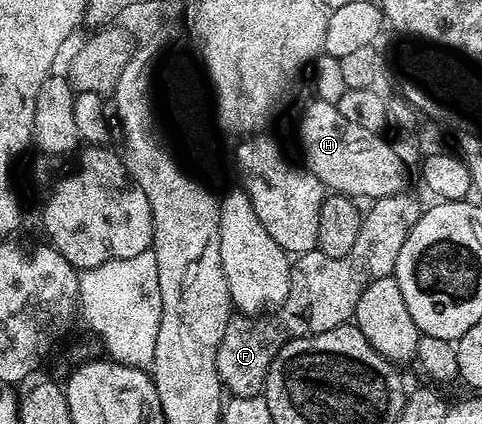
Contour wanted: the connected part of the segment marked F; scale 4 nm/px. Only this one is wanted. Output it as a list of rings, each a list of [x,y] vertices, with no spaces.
[[[404,189],[370,204],[371,212],[368,210],[363,216],[357,242],[345,257],[329,257],[318,249],[298,256],[291,268],[291,292],[274,313],[266,317],[239,313],[227,322],[217,349],[217,373],[232,396],[258,396],[273,357],[277,357],[288,339],[300,339],[344,326],[354,316],[364,289],[375,279],[394,275],[401,245],[405,245],[405,237],[409,237],[413,225],[425,210],[418,197],[409,192]]]

